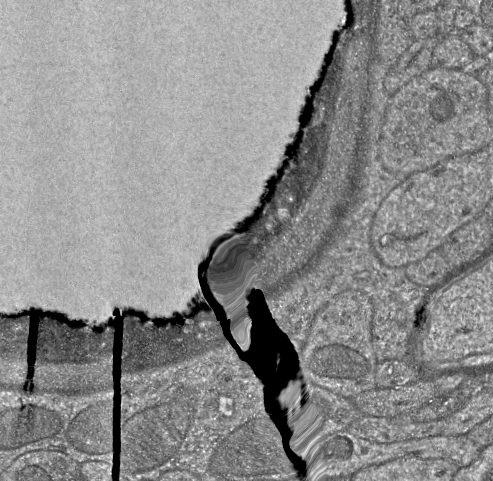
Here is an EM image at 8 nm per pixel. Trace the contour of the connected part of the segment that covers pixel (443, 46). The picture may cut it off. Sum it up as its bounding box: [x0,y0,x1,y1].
[431,32,475,69]

